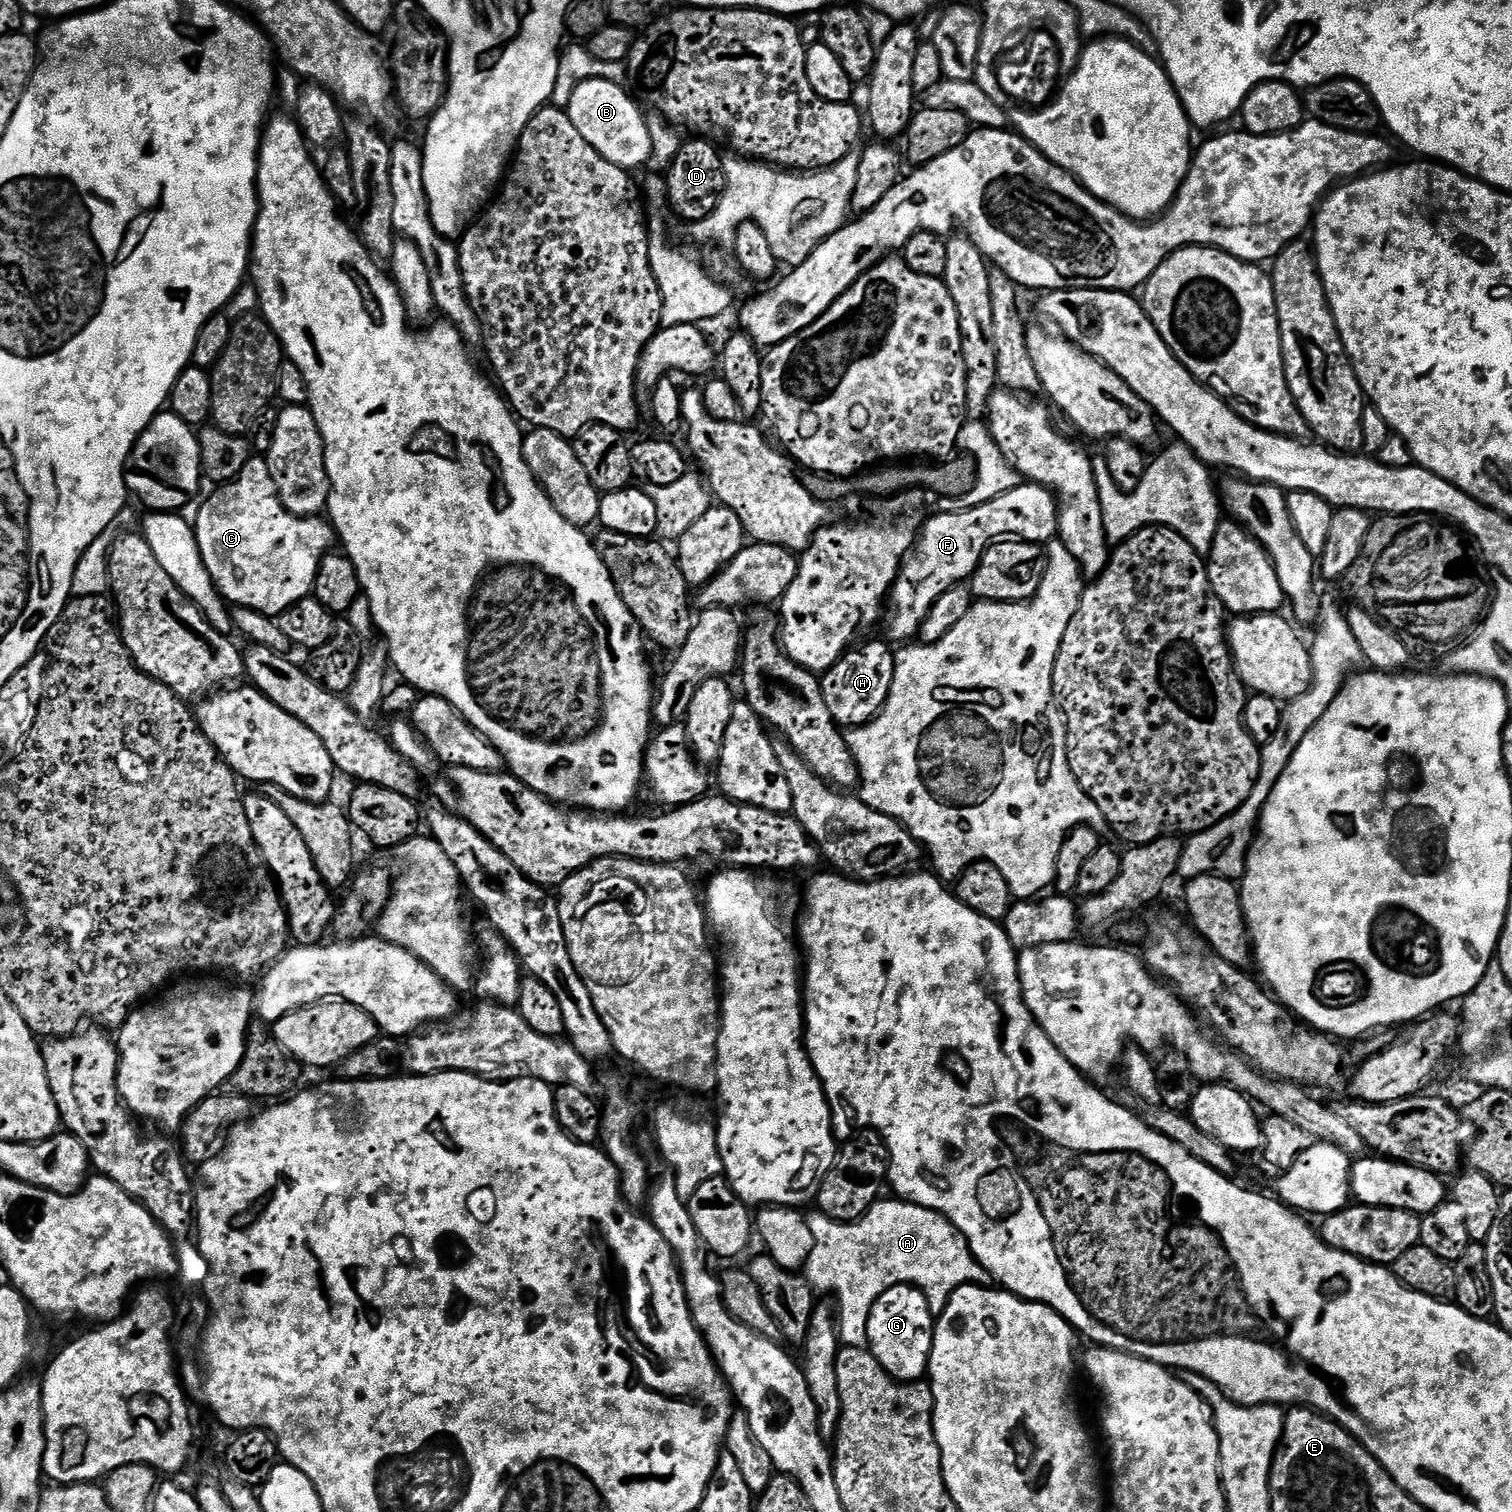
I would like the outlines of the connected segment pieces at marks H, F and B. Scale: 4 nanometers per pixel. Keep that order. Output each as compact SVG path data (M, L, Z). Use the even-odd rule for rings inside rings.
M872 640L861 648L853 647L841 656L839 662L829 672L823 673L826 707L837 724L845 729L869 724L883 710L886 698L890 694L890 686L894 682L896 652L888 649L889 645L881 640Z
M1019 482L1020 484L1016 484L1013 488L1008 488L1005 490L997 491L997 494L994 498L990 498L986 502L982 502L978 506L974 506L973 508L967 508L966 510L962 510L961 512L942 512L937 511L935 513L936 516L932 516L928 521L923 521L922 527L918 532L918 539L915 544L912 545L911 552L908 553L904 558L904 563L900 565L900 573L896 576L896 580L892 584L892 590L890 593L890 604L892 600L892 617L888 620L888 636L887 639L889 641L892 640L904 640L900 642L908 642L913 638L919 637L920 635L920 627L922 626L922 622L926 622L926 618L930 614L930 610L934 606L934 602L938 602L938 598L942 598L942 594L946 594L951 590L951 588L963 585L965 582L971 581L972 576L976 572L976 567L980 564L980 556L985 550L990 547L990 545L995 544L997 540L1002 540L1005 538L1015 538L1018 540L1025 540L1026 542L1030 542L1031 544L1038 544L1041 546L1047 545L1049 541L1053 539L1057 535L1059 526L1060 526L1060 509L1056 503L1056 498L1053 496L1052 491L1048 488L1044 488L1041 484L1034 484L1031 482Z
M609 80L582 82L582 86L574 90L566 111L570 122L578 126L578 134L582 134L582 138L586 138L586 142L590 142L590 146L594 146L594 150L598 150L607 161L619 168L637 170L654 153L645 113L640 113L639 106L628 97L626 89Z

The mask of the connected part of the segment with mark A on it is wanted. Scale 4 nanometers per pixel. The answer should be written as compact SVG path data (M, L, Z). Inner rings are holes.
M878 1199L860 1220L852 1223L834 1221L819 1210L812 1210L806 1216L810 1231L814 1234L814 1248L802 1267L802 1272L817 1293L834 1297L838 1309L838 1339L841 1345L849 1348L863 1348L867 1345L870 1310L874 1302L878 1302L878 1298L882 1298L882 1294L894 1286L913 1284L920 1288L930 1302L933 1317L938 1317L954 1290L964 1284L988 1286L993 1283L992 1275L981 1266L970 1250L967 1238L945 1218L944 1213L918 1206L911 1200L891 1199Z

